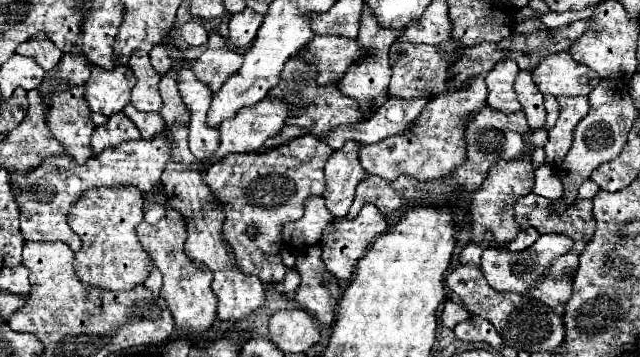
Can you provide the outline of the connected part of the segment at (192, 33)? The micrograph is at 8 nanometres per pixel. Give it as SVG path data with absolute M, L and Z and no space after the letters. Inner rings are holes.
M197 22L183 24L179 34L189 46L203 46L207 42L207 30L201 24L197 24Z

